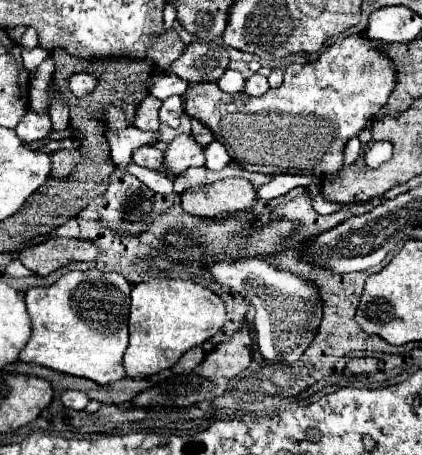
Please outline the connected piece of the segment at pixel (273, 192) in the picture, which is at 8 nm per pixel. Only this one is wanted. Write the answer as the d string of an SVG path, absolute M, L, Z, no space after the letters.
M280 173L274 175L272 181L264 187L258 189L258 197L262 199L274 199L280 197L284 193L288 193L294 187L310 187L312 183L316 183L320 177L318 175L292 175L292 173Z

